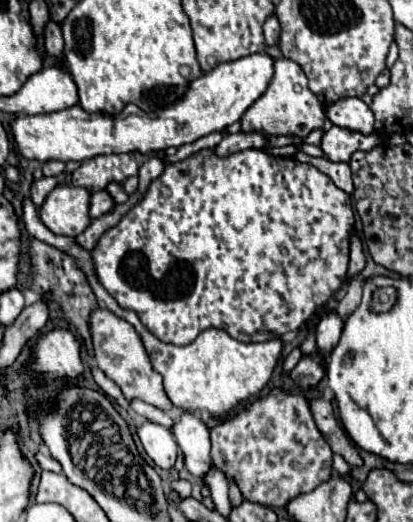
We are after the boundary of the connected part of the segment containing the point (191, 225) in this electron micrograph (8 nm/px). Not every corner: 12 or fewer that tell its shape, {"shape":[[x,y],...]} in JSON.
{"shape":[[261,149],[167,165],[91,251],[163,343],[281,337],[355,219]]}

